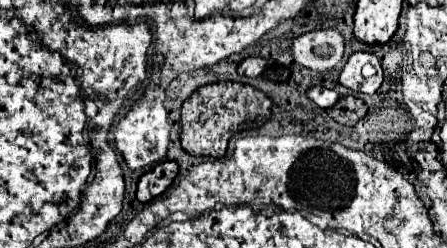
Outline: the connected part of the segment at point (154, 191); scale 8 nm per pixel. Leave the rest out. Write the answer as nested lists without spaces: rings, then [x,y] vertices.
[[[162,162],[154,166],[150,174],[142,174],[138,182],[138,200],[140,202],[150,202],[152,198],[160,196],[176,178],[178,174],[178,164],[176,162]]]

